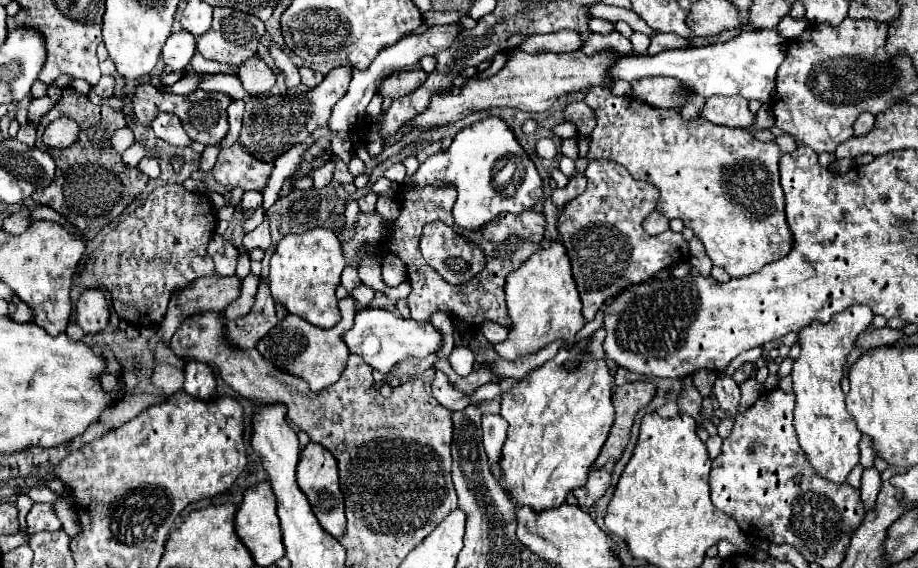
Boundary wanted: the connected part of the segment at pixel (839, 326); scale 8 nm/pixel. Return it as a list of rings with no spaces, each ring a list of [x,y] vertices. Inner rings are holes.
[[[849,306],[843,312],[835,314],[827,324],[823,322],[811,322],[809,326],[803,326],[799,330],[799,340],[797,344],[801,346],[801,354],[799,358],[793,362],[793,392],[797,396],[795,400],[795,432],[799,436],[799,444],[803,448],[803,452],[807,454],[811,466],[817,470],[817,474],[821,474],[823,478],[831,480],[831,482],[845,482],[847,474],[851,472],[851,468],[859,462],[859,440],[861,440],[861,432],[857,430],[857,424],[853,420],[853,416],[847,412],[845,408],[845,394],[839,386],[839,380],[843,378],[843,364],[847,354],[853,350],[853,344],[859,336],[859,332],[867,330],[871,320],[873,320],[873,312],[869,306]]]

